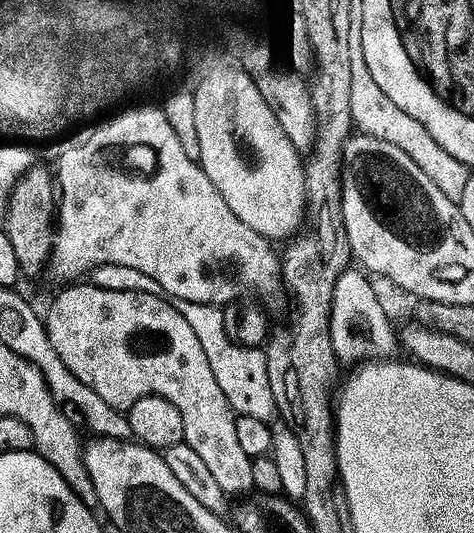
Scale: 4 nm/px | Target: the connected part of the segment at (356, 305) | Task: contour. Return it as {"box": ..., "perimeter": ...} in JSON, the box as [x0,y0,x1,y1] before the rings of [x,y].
{"box":[330,268,399,366],"perimeter":[[[348,268],[338,276],[330,308],[330,341],[336,359],[345,366],[368,360],[392,359],[399,350],[398,333],[371,290],[370,277],[364,271],[357,270]]]}

